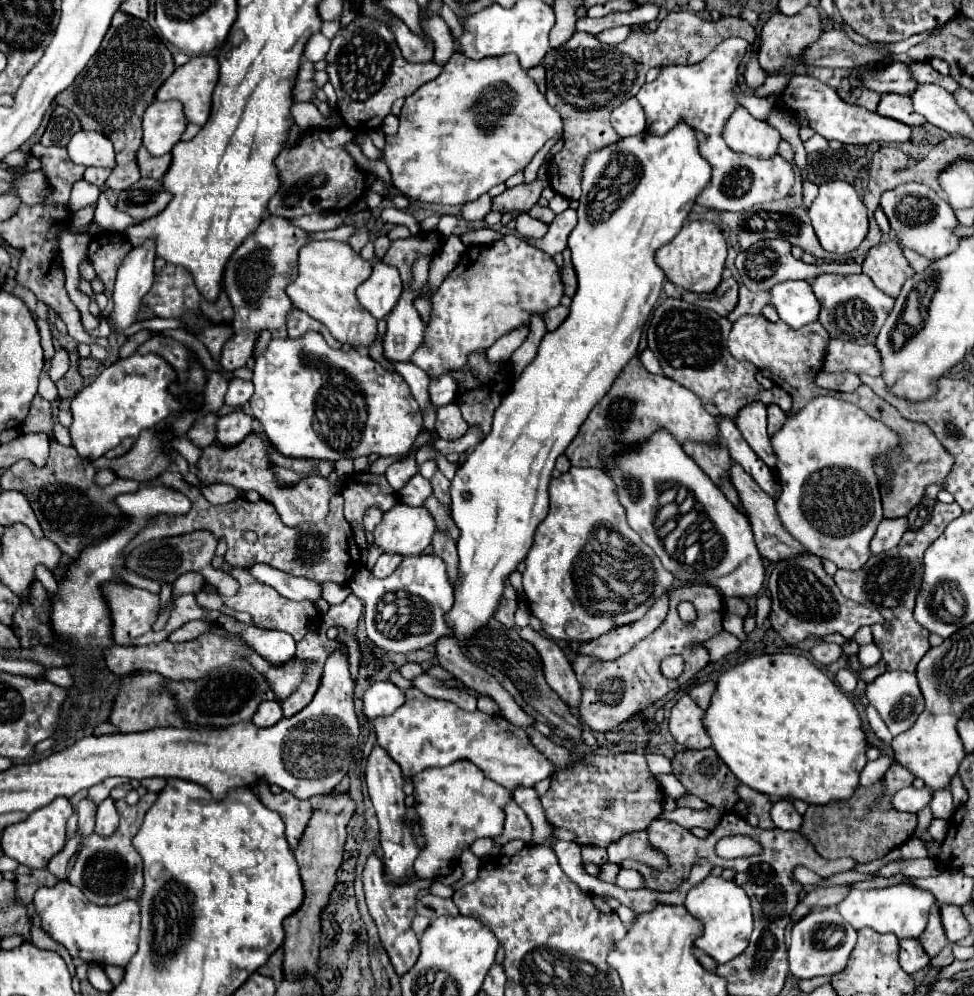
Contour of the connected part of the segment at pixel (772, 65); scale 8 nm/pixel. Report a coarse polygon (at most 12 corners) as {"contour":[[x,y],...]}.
{"contour":[[819,10],[773,14],[761,30],[759,62],[781,70],[823,34]]}

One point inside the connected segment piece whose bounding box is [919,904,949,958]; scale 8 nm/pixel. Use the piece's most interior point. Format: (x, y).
(933, 939)

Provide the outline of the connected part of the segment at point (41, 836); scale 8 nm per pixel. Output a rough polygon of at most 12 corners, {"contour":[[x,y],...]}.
{"contour":[[69,798],[11,824],[3,852],[29,868],[47,866],[65,846]]}

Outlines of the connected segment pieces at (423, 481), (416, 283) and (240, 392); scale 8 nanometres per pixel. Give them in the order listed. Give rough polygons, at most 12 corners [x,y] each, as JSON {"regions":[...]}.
{"regions":[[[415,474],[399,492],[407,506],[421,506],[433,494],[431,482]],[[429,258],[413,266],[413,282],[387,316],[383,352],[409,362],[423,342],[425,324],[413,308]],[[233,378],[225,404],[239,408],[249,402],[253,382]]]}

